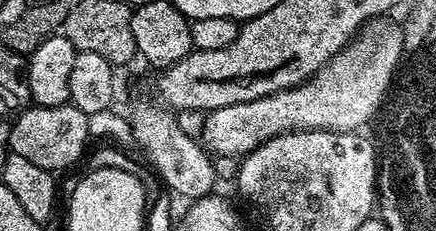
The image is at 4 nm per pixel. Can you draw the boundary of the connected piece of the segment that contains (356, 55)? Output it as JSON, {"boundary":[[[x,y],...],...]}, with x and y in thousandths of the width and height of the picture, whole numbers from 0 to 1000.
{"boundary":[[[860,78],[837,108],[814,152],[812,169],[794,195],[784,221],[773,225],[755,268],[736,294],[736,303],[722,316],[693,364],[679,368],[674,381],[654,381],[649,398],[635,398],[633,407],[615,407],[606,424],[587,424],[578,442],[560,442],[557,450],[534,450],[532,459],[514,459],[511,468],[493,468],[470,489],[472,524],[463,537],[463,589],[459,584],[459,619],[475,662],[500,675],[539,675],[539,684],[553,684],[564,675],[578,649],[587,649],[606,615],[615,615],[624,597],[633,597],[642,580],[654,571],[695,571],[700,554],[722,554],[725,563],[752,563],[755,571],[807,571],[828,558],[828,537],[839,537],[858,498],[867,485],[867,463],[876,450],[876,429],[885,416],[885,394],[897,394],[899,351],[904,342],[904,307],[913,299],[917,264],[927,242],[927,203],[922,208],[922,139],[908,108],[894,91],[894,78]]]}

